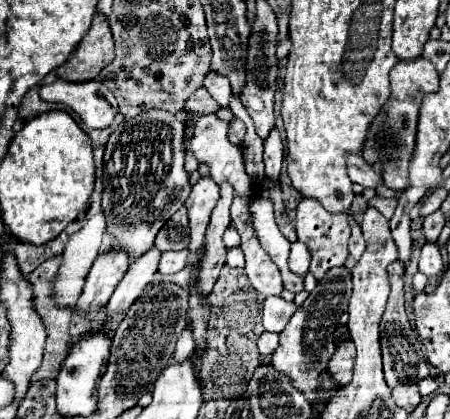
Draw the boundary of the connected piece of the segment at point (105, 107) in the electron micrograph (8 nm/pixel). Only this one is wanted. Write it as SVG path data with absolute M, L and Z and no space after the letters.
M57 79L39 91L43 101L57 101L71 107L89 129L105 129L117 115L117 99L99 81L71 83Z

